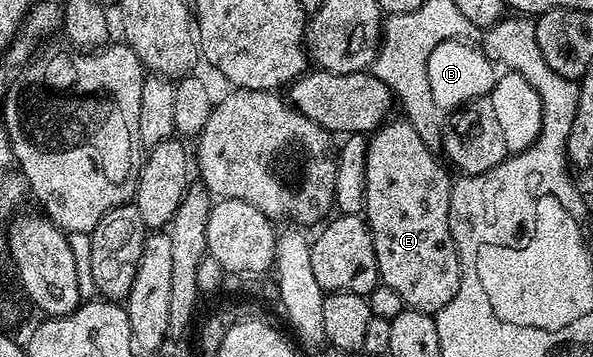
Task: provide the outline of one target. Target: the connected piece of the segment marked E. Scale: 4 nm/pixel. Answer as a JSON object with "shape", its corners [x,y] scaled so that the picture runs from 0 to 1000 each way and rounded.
{"shape":[[[688,333],[675,336],[658,336],[641,361],[629,364],[622,384],[612,605],[632,681],[641,796],[673,815],[688,863],[734,882],[754,860],[761,838],[767,838],[767,815],[774,815],[777,790],[777,728],[757,633],[761,496],[750,487],[749,468],[730,443],[732,420],[717,406],[713,389],[707,389],[696,347]]]}

